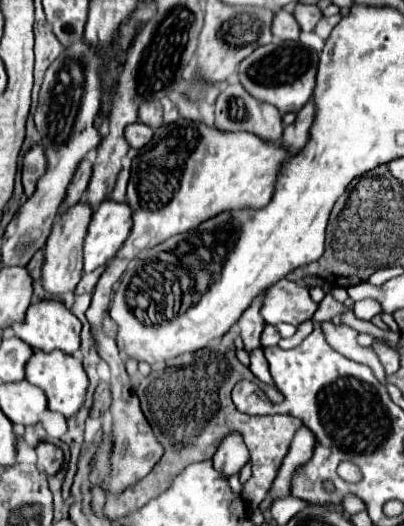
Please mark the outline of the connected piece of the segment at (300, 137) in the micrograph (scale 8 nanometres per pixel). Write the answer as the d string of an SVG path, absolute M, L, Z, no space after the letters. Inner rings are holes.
M307 102L299 112L297 112L297 120L291 126L285 126L285 132L281 136L281 146L285 146L285 150L293 150L299 152L305 142L309 140L309 126L313 122L315 116L315 106L313 102Z

